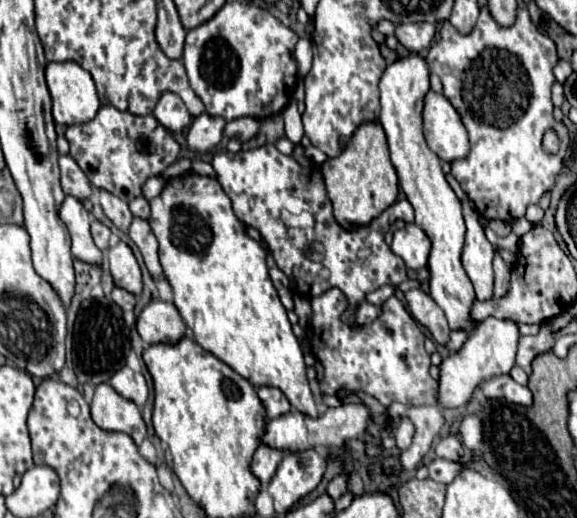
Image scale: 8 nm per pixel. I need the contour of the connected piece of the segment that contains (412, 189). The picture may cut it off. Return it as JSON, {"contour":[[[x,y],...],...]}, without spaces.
{"contour":[[[417,53],[403,57],[389,65],[379,83],[381,89],[381,125],[387,135],[391,163],[397,171],[399,185],[405,191],[409,203],[415,209],[415,223],[427,233],[433,243],[429,255],[429,273],[431,273],[431,297],[443,309],[451,329],[467,329],[471,331],[473,323],[469,319],[471,305],[475,301],[473,285],[467,273],[461,267],[461,249],[465,223],[461,215],[461,203],[453,189],[447,185],[445,175],[441,171],[441,161],[427,147],[423,137],[423,97],[429,91],[429,67],[425,59]]]}

